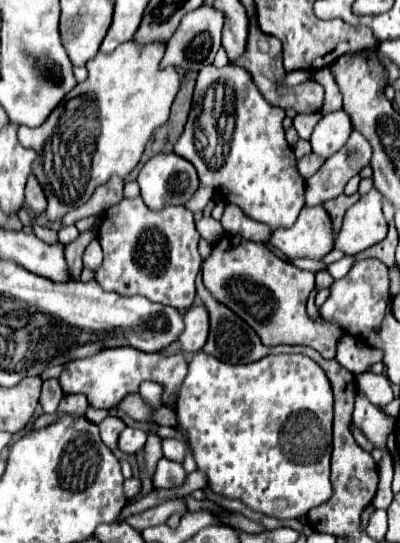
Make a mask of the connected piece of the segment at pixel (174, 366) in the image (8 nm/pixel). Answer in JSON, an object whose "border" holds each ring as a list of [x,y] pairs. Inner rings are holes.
{"border":[[[111,347],[107,351],[99,351],[99,355],[71,359],[65,363],[63,373],[59,375],[59,385],[63,393],[83,393],[87,401],[95,409],[113,409],[117,407],[125,395],[139,393],[139,385],[143,381],[155,381],[163,387],[163,405],[175,405],[181,383],[187,377],[189,365],[185,357],[179,355],[163,355],[163,353],[143,353],[135,351],[135,347]]]}

